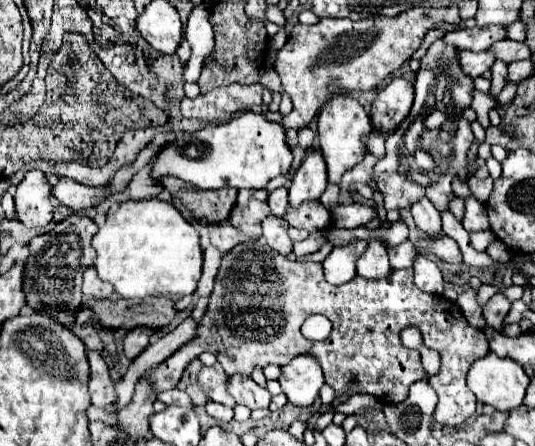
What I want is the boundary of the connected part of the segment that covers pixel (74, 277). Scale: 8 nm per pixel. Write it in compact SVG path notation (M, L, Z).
M73 213L65 221L57 223L51 233L39 235L29 241L29 257L23 271L23 293L27 307L31 307L35 313L53 317L67 327L73 325L83 305L83 273L95 261L95 249L91 247L91 239L95 233L97 225L93 223L93 219Z

